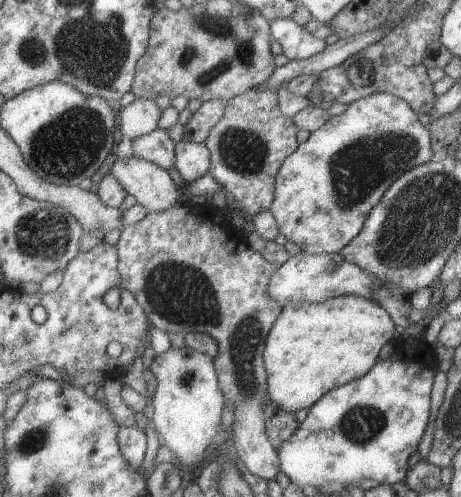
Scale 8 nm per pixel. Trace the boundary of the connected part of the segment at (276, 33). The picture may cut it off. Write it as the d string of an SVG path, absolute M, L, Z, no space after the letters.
M277 18L268 22L272 40L281 46L282 54L289 60L307 59L325 48L323 39L314 38L291 18Z

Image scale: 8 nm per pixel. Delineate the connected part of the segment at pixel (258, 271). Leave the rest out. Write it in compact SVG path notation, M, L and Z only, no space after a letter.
M191 202L181 204L181 206L171 206L167 210L159 210L159 212L149 212L139 222L124 226L121 230L119 240L115 245L118 255L118 272L121 278L121 289L128 291L134 298L137 304L141 306L147 320L149 320L152 328L161 332L179 333L181 336L189 332L199 332L211 336L218 347L217 355L212 359L212 364L215 368L215 373L218 377L218 384L225 404L233 406L234 420L230 426L228 434L233 439L233 446L237 451L239 461L243 463L243 467L249 474L256 476L267 481L275 479L277 472L280 470L279 460L277 459L276 450L271 446L267 436L265 435L263 408L269 403L266 393L266 373L264 370L262 353L264 344L268 336L271 326L275 323L277 316L279 316L282 306L279 306L275 300L267 298L267 284L269 284L269 276L273 274L273 270L278 268L276 264L270 264L267 260L263 259L259 253L259 246L254 242L251 235L243 236L243 230L236 228L230 221L229 217L224 212L209 205L195 206Z

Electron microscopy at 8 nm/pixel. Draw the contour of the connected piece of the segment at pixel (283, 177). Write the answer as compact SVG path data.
M388 93L369 94L368 96L351 102L347 105L345 112L339 114L339 116L330 117L328 122L325 122L320 129L312 131L307 140L299 143L296 150L281 162L277 175L275 176L274 198L271 202L269 212L275 222L277 222L278 232L283 235L287 241L297 244L299 249L302 249L302 252L307 254L339 253L345 244L348 244L359 234L359 230L361 230L363 222L365 222L365 218L367 218L367 214L376 207L379 200L383 197L385 190L387 190L401 174L432 160L434 160L434 158L431 152L430 134L427 127L423 127L419 123L415 112L407 105L407 102Z

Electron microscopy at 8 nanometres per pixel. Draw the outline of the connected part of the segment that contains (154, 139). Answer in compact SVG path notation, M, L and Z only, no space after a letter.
M155 128L152 132L131 140L133 156L147 160L159 168L174 166L174 144L167 130Z

